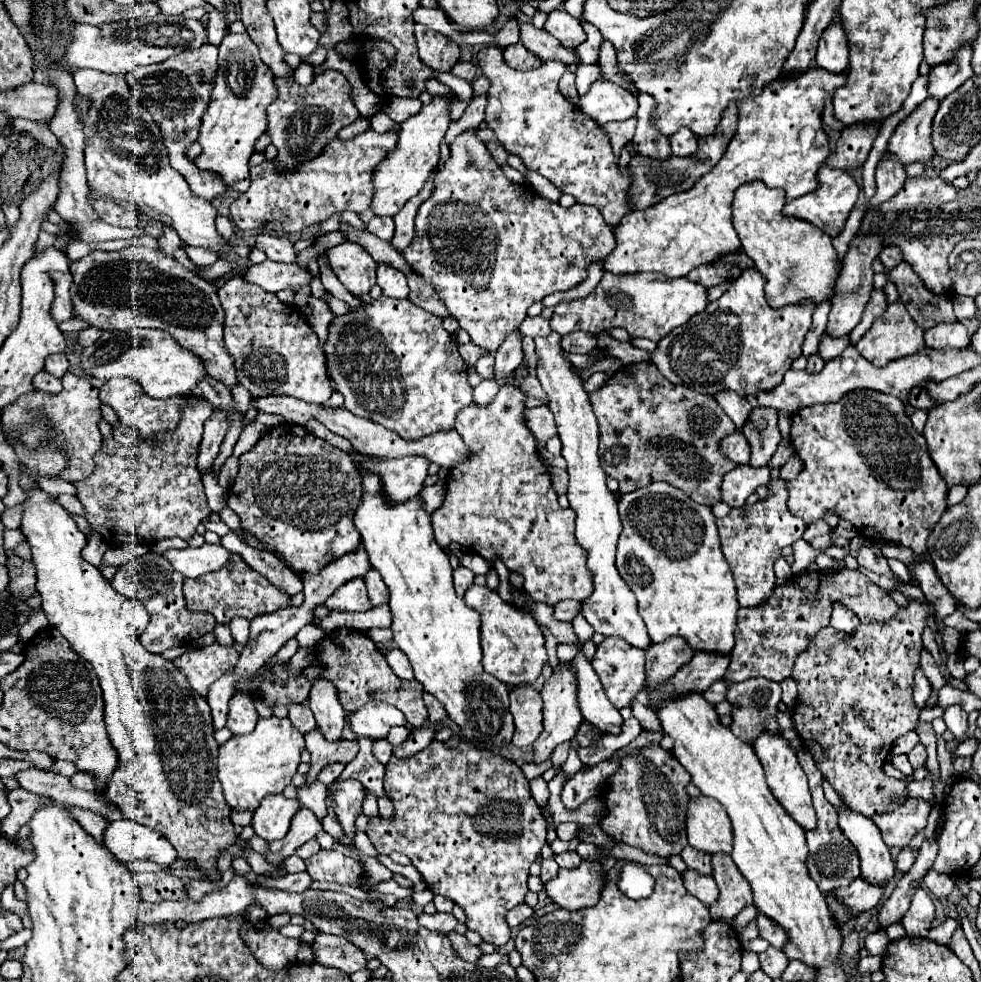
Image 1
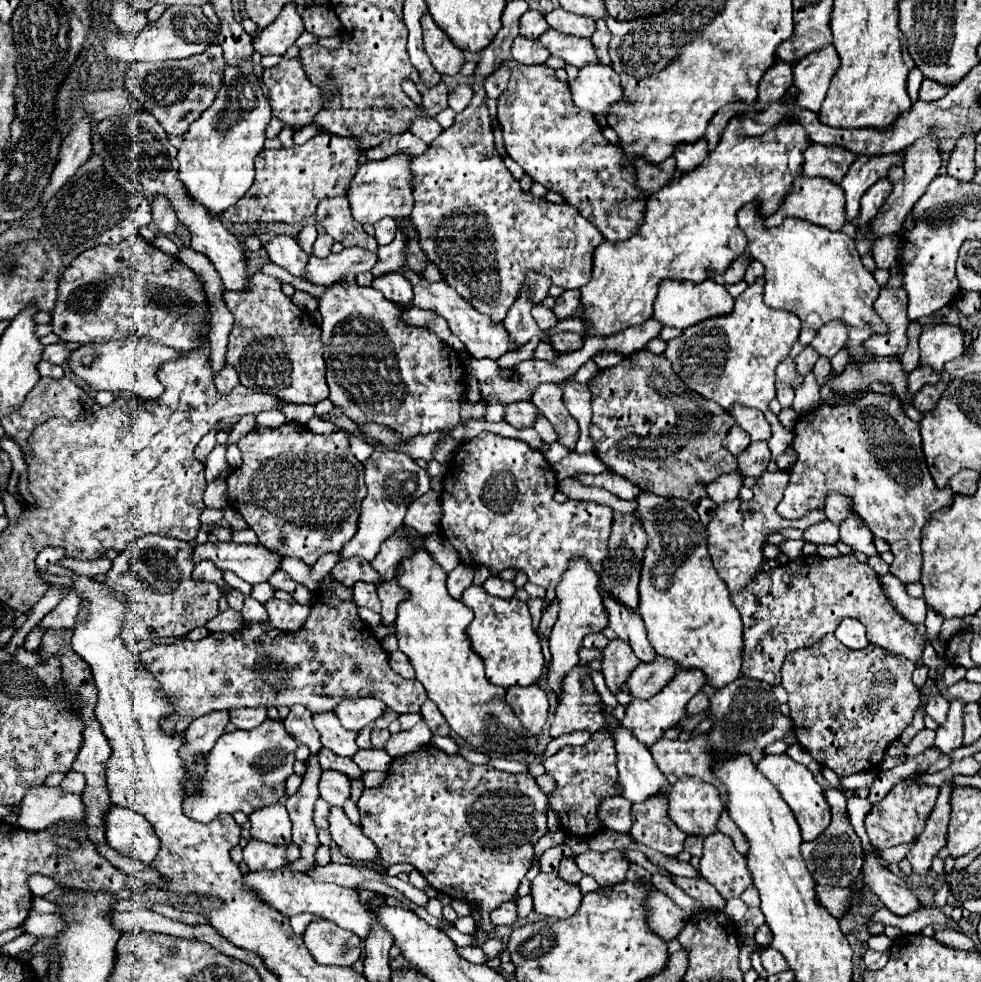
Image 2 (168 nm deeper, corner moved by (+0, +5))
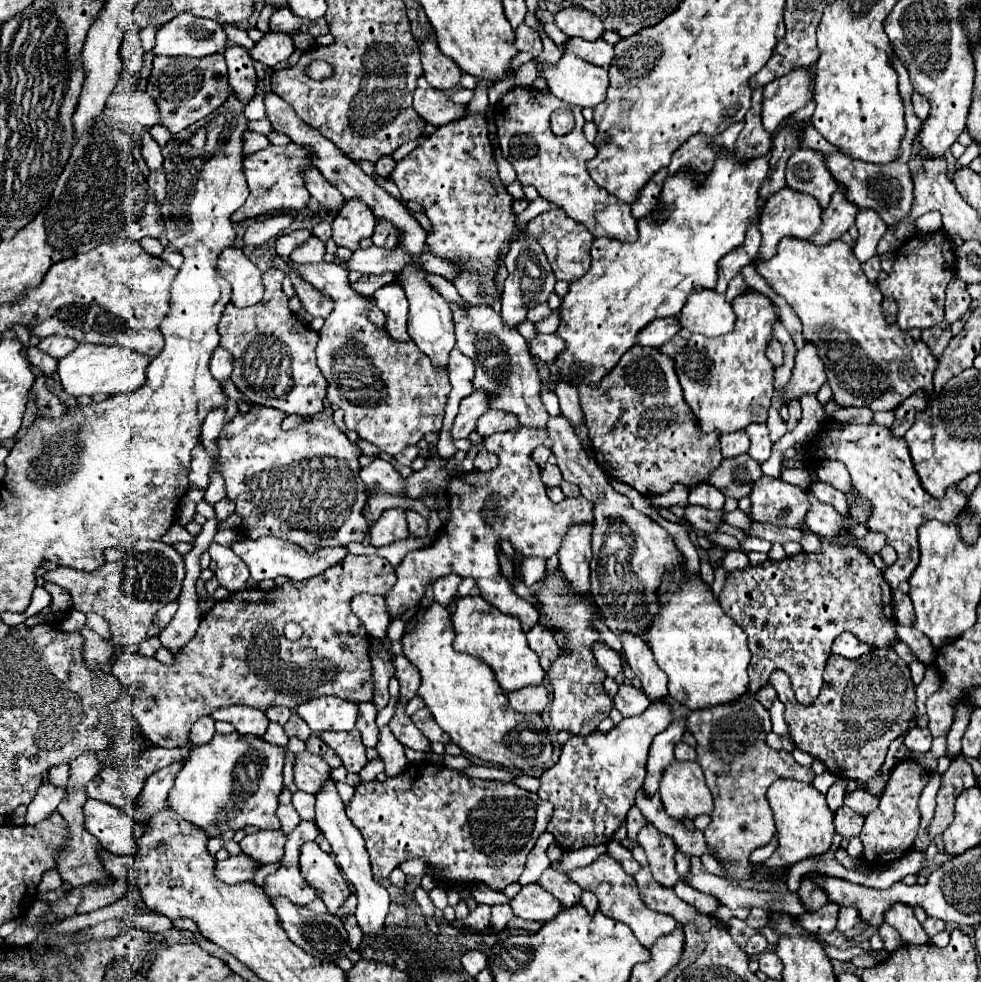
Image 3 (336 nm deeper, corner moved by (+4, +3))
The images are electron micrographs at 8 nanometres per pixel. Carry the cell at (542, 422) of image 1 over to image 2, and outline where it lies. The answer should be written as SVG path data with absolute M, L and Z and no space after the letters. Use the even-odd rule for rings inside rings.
M525 400L525 402L515 402L515 404L507 404L507 412L505 412L505 420L517 428L517 430L523 430L523 428L529 428L533 426L535 422L535 416L537 414L537 408Z

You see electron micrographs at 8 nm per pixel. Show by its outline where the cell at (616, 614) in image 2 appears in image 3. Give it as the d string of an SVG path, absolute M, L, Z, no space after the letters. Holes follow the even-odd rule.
M621 634L619 636L629 660L629 666L637 674L643 692L647 694L649 702L667 700L667 676L655 664L651 648L635 634Z

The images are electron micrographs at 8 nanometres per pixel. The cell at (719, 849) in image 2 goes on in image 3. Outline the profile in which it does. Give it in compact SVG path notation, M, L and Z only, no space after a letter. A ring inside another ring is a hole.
M751 694L739 698L733 704L725 706L715 706L715 708L705 708L705 710L695 710L687 714L687 730L695 736L697 740L697 762L701 764L705 772L705 782L713 794L713 810L711 810L711 824L705 828L705 840L709 848L719 854L719 862L729 870L729 880L737 878L749 878L751 872L751 862L749 856L755 848L767 846L771 838L775 836L775 822L773 822L773 812L771 806L765 798L767 788L779 780L779 778L791 778L799 780L805 784L813 784L815 772L811 766L799 766L791 754L783 754L777 750L771 750L765 744L767 732L771 732L771 718L769 710L765 710Z

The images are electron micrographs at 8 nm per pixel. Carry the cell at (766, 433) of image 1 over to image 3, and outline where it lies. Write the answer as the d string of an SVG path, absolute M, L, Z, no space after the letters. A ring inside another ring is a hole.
M743 454L735 458L723 458L721 466L711 472L711 478L707 478L707 484L715 486L727 498L741 500L751 494L751 486L759 478L761 478L759 462L749 458L749 454Z

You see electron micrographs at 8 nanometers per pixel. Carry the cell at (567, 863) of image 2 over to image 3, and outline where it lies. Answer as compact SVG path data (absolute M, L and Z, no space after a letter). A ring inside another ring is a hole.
M547 868L539 876L537 884L541 884L547 892L551 892L561 902L563 908L571 908L571 906L575 906L575 904L581 902L583 890L575 882L571 882L567 878L567 874L561 874L561 872L553 870L553 868Z

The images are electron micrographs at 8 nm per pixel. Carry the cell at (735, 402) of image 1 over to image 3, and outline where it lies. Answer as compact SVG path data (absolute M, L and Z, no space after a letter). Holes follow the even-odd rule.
M751 424L747 426L747 434L751 438L751 448L749 448L749 456L755 458L759 464L765 462L771 454L771 440L769 440L769 432L767 432L767 424Z

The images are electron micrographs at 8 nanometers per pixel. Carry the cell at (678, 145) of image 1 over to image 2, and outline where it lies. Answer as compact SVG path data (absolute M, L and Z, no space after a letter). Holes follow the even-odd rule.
M697 140L697 142L683 142L675 146L673 156L677 158L677 168L681 172L689 172L701 164L701 160L707 156L707 142Z

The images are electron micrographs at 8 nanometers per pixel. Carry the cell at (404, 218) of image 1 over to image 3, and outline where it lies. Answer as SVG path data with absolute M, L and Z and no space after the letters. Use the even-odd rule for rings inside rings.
M383 272L383 274L375 274L375 276L361 276L357 282L351 282L351 288L357 294L363 294L365 298L373 298L373 292L379 290L385 284L391 284L395 280L393 272Z

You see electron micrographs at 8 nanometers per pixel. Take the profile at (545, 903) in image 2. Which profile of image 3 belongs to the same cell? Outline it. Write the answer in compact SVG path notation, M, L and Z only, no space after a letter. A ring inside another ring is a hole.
M539 884L523 886L519 894L509 902L509 906L513 908L515 916L523 920L537 920L537 922L549 922L561 912L559 900L553 898Z

